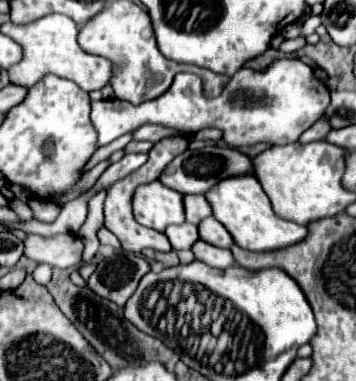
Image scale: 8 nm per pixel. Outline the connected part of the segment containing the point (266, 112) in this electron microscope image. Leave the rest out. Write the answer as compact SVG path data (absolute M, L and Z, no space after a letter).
M285 57L272 62L262 72L240 68L216 98L208 98L204 94L200 76L180 72L174 76L172 86L162 96L138 106L118 98L92 102L92 124L98 132L98 146L110 144L118 136L132 132L140 122L162 124L184 134L196 134L208 126L220 128L224 132L222 140L236 148L256 142L290 144L296 142L298 136L316 120L320 120L328 102L330 90L324 82L314 78L314 70L295 57Z

